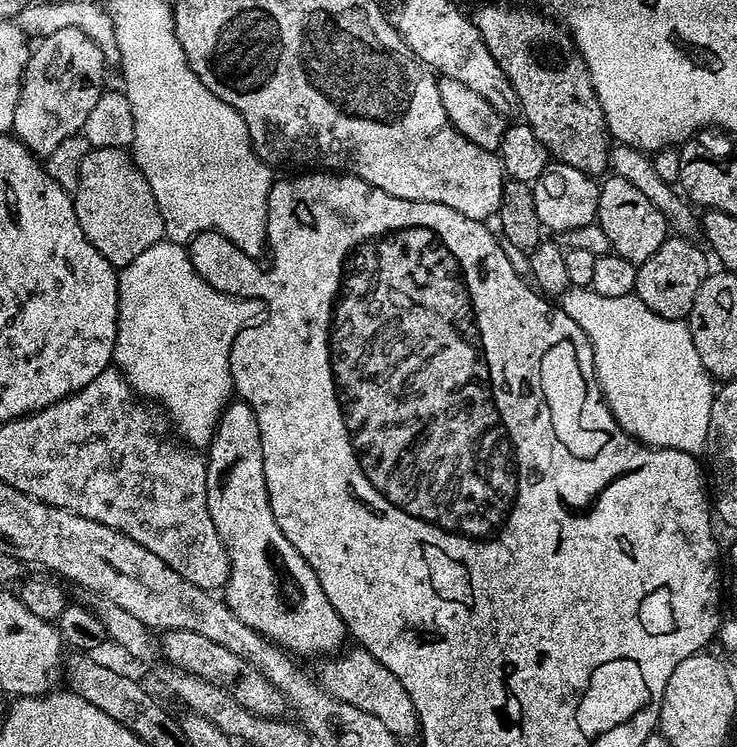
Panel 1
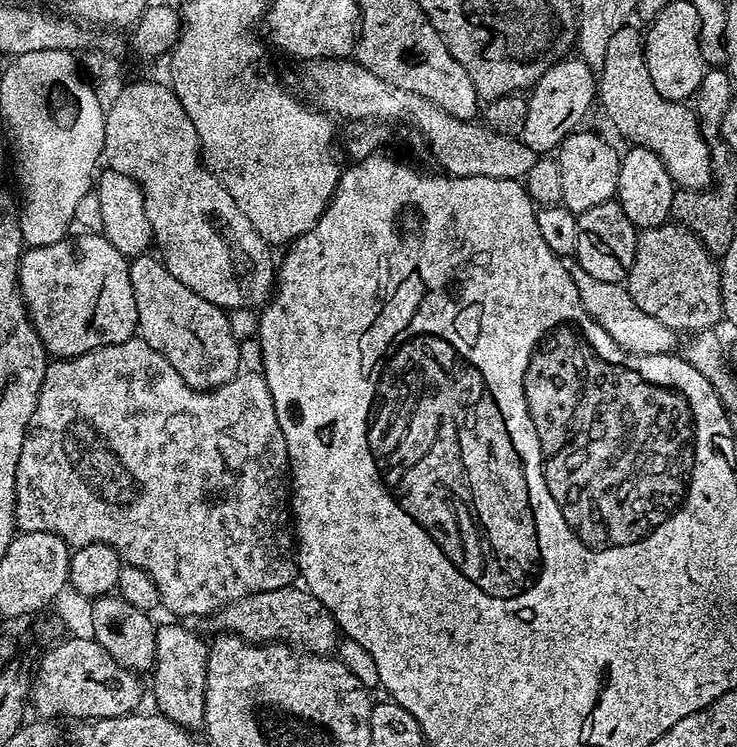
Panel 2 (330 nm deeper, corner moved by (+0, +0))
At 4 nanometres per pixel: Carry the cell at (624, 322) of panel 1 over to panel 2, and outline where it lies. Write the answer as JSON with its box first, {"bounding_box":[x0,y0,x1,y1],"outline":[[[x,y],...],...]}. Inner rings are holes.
{"bounding_box":[571,266,677,358],"outline":[[[578,266],[573,267],[571,273],[574,286],[578,286],[578,298],[582,298],[582,306],[586,306],[590,318],[596,320],[598,326],[602,326],[602,330],[606,330],[606,334],[610,334],[610,338],[614,338],[614,342],[618,342],[625,353],[633,352],[636,358],[651,358],[654,354],[672,352],[677,347],[676,331],[670,326],[662,326],[658,318],[650,318],[646,310],[638,310],[623,283],[601,282]]]}

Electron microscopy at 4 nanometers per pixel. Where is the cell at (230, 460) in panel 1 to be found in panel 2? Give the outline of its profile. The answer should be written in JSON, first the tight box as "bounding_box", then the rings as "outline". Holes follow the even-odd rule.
{"bounding_box":[128,254,241,392],"outline":[[[152,254],[137,256],[129,263],[128,273],[130,274],[130,286],[134,290],[134,302],[138,310],[139,339],[145,340],[178,374],[182,374],[182,382],[186,382],[191,388],[198,389],[199,392],[209,392],[212,388],[221,388],[226,382],[230,382],[236,377],[236,373],[241,371],[240,348],[241,341],[236,339],[236,335],[230,330],[228,312],[225,309],[214,306],[214,302],[206,302],[194,290],[182,286],[170,270],[166,270],[164,261]]]}

